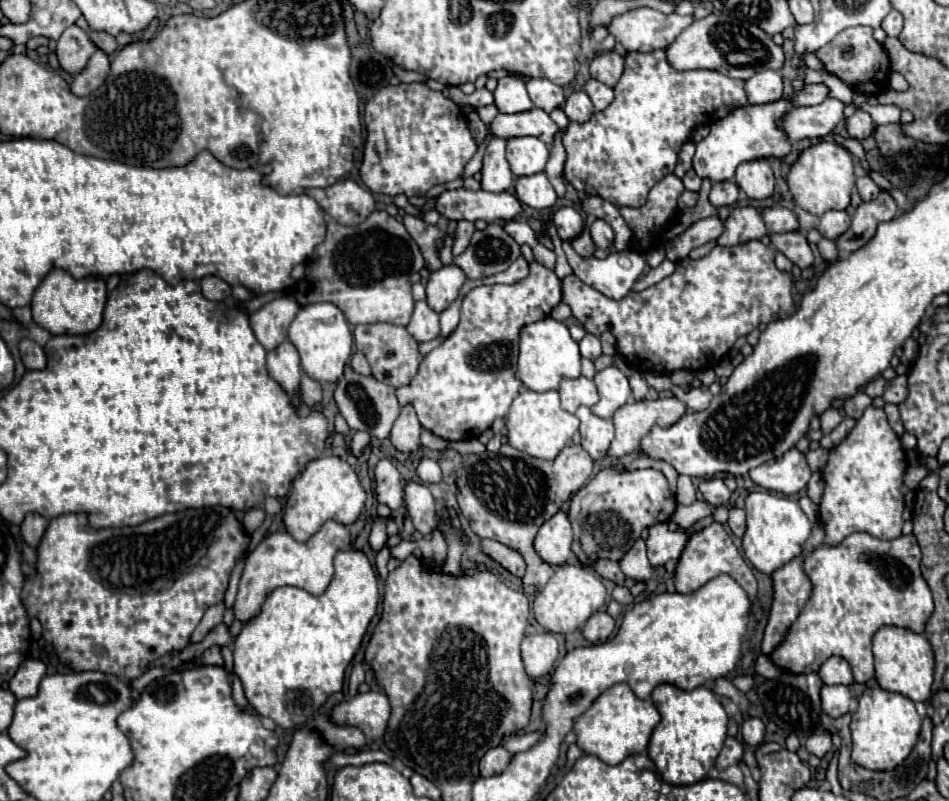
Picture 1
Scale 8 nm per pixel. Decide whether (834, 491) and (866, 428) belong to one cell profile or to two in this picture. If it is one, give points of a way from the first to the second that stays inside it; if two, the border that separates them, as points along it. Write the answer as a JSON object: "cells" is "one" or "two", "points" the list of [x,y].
{"cells":"one","points":[[839,482],[843,465],[865,449]]}

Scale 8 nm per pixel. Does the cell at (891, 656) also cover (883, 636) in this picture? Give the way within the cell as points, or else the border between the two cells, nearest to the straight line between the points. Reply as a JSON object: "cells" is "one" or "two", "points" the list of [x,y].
{"cells":"one","points":[[884,646]]}

